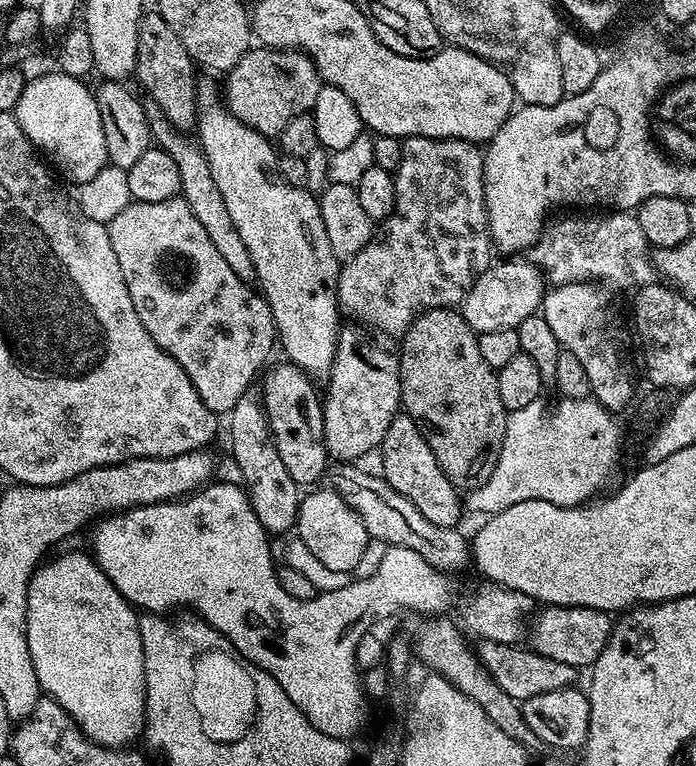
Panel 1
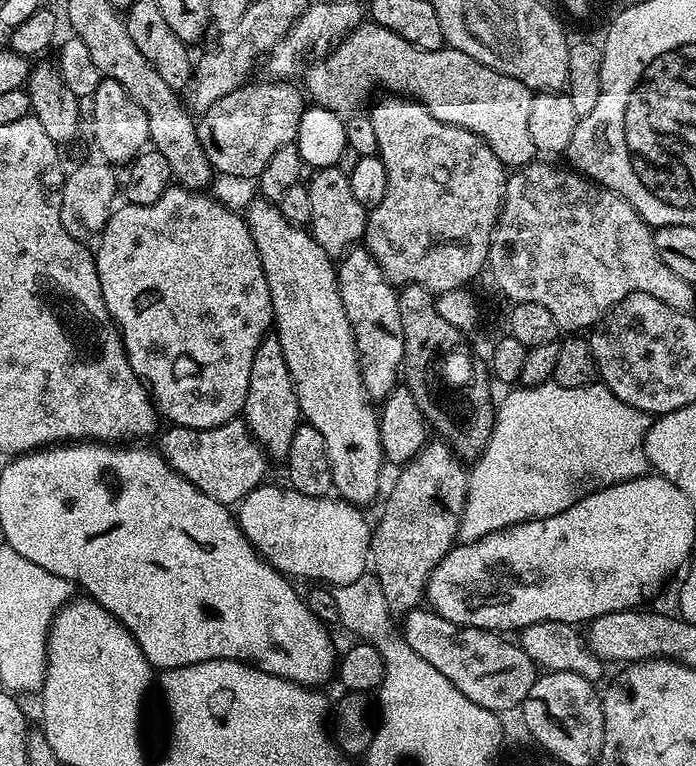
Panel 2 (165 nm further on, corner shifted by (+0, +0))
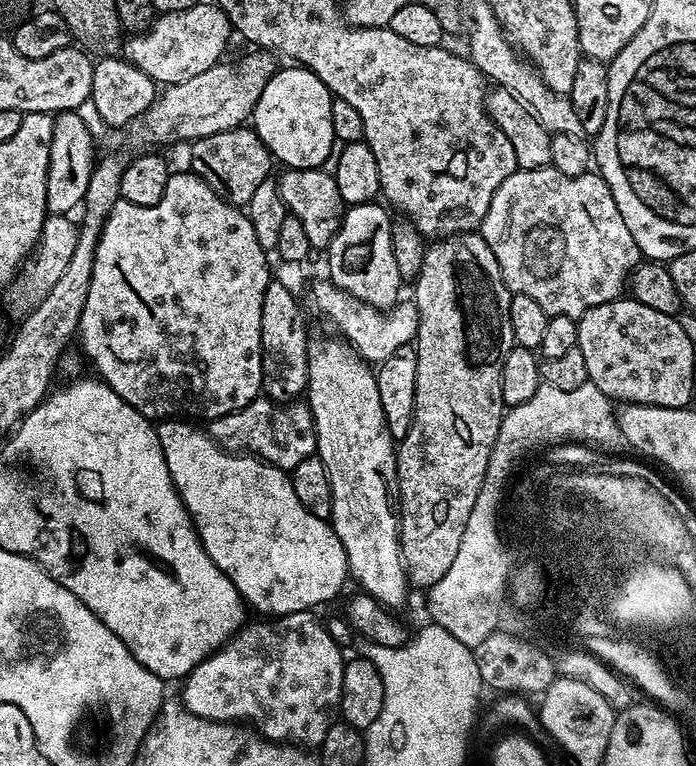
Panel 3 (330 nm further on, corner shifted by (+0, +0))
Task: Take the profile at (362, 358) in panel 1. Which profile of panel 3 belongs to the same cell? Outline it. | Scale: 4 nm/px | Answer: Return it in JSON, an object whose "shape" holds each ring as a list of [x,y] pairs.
{"shape":[[[380,202],[351,205],[345,211],[338,234],[334,234],[326,249],[327,275],[331,282],[346,294],[381,310],[394,307],[402,296],[402,281],[394,262],[394,246],[390,242],[393,217],[388,216],[387,211],[389,209]]]}

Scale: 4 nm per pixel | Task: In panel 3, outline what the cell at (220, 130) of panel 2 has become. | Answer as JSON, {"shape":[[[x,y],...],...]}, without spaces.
{"shape":[[[248,126],[226,130],[222,134],[210,134],[210,138],[193,140],[190,148],[191,171],[203,178],[226,202],[237,206],[248,205],[254,190],[258,190],[258,186],[262,186],[262,182],[273,175],[272,153],[262,138],[258,138],[256,131]]]}

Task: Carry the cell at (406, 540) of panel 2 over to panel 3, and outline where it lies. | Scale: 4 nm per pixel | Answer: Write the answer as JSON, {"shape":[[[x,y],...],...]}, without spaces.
{"shape":[[[479,231],[460,232],[457,236],[446,236],[429,243],[424,250],[422,270],[414,281],[416,294],[414,301],[418,310],[418,328],[414,347],[418,354],[418,378],[414,382],[414,418],[410,430],[404,440],[399,441],[396,449],[396,478],[398,481],[398,511],[400,513],[400,557],[404,560],[404,573],[408,575],[408,583],[413,589],[427,590],[432,587],[446,570],[450,570],[450,562],[458,555],[458,545],[462,543],[462,530],[466,530],[466,521],[470,518],[470,510],[474,510],[474,498],[478,498],[478,490],[482,490],[482,482],[486,474],[486,466],[490,462],[490,454],[494,442],[498,438],[500,423],[506,411],[502,398],[502,362],[506,362],[506,354],[516,344],[514,330],[510,330],[510,302],[513,293],[502,278],[502,270],[498,266],[498,258],[490,254],[490,246],[479,234]]]}

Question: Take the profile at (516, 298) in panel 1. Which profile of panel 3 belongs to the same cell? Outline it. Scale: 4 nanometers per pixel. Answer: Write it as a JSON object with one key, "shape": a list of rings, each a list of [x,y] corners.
{"shape":[[[323,278],[313,284],[310,292],[312,304],[325,320],[332,324],[363,359],[371,365],[390,358],[395,350],[415,341],[418,328],[418,310],[413,299],[407,298],[397,301],[390,309],[376,309],[360,299],[346,294],[329,279]]]}

